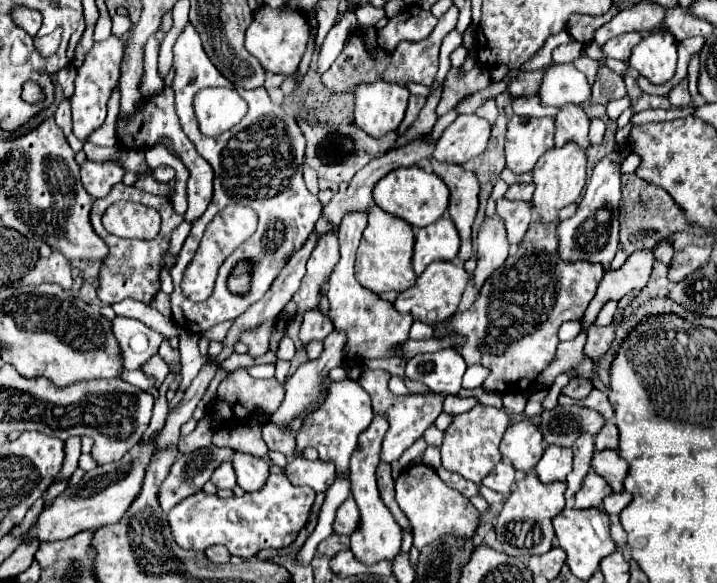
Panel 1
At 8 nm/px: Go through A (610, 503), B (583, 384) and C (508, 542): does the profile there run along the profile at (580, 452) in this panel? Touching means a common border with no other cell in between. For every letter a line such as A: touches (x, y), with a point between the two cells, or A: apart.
A: apart
B: apart
C: touches (564, 493)

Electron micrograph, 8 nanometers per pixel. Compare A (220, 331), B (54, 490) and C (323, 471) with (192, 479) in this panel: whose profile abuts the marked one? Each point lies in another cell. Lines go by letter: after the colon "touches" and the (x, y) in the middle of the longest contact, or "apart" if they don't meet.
A: apart
B: apart
C: apart

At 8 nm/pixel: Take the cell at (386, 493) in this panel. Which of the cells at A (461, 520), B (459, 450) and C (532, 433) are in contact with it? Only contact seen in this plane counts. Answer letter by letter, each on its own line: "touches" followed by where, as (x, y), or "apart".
A: touches (399, 505)
B: apart
C: apart

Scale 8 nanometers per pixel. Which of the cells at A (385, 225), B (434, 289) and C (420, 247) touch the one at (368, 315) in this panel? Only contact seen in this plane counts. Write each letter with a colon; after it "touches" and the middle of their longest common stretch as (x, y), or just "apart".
A: touches (354, 259)
B: touches (402, 312)
C: apart

